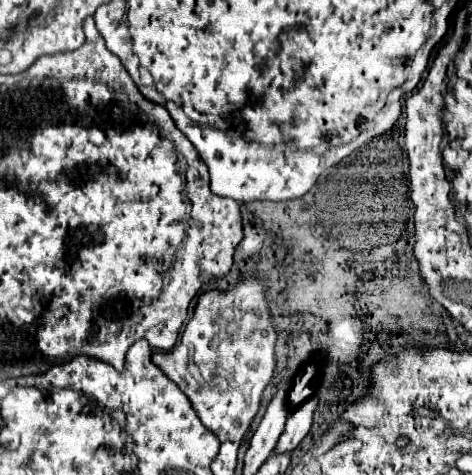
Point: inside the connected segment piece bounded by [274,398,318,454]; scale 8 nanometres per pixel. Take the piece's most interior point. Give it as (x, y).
(298, 424)

